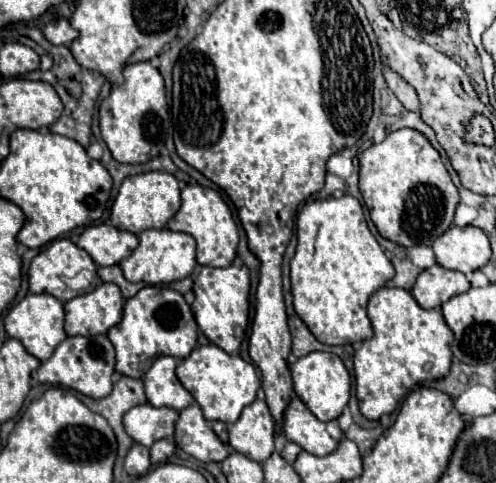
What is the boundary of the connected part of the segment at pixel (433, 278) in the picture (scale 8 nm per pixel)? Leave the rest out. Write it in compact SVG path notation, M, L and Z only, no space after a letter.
M432 265L420 273L412 287L412 295L424 309L438 309L444 301L470 289L470 281L460 271Z

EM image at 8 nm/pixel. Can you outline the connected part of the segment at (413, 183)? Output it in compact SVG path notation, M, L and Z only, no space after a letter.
M398 129L394 133L388 133L388 137L382 143L372 145L364 153L360 153L358 161L362 197L370 211L370 219L374 221L378 233L384 239L390 239L406 249L414 247L416 243L432 245L434 239L438 239L452 225L456 205L460 203L460 195L450 179L448 169L440 159L440 153L430 145L426 135L422 135L416 129Z

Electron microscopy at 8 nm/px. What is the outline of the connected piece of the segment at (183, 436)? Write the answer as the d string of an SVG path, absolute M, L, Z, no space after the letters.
M190 405L180 411L180 419L176 421L176 445L196 457L198 461L224 461L228 457L228 447L218 439L212 431L210 423L204 419L204 413L198 405Z

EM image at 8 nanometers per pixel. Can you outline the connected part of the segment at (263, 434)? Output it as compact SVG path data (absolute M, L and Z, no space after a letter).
M266 401L250 403L238 421L228 425L230 447L254 461L266 461L274 451L274 419Z

